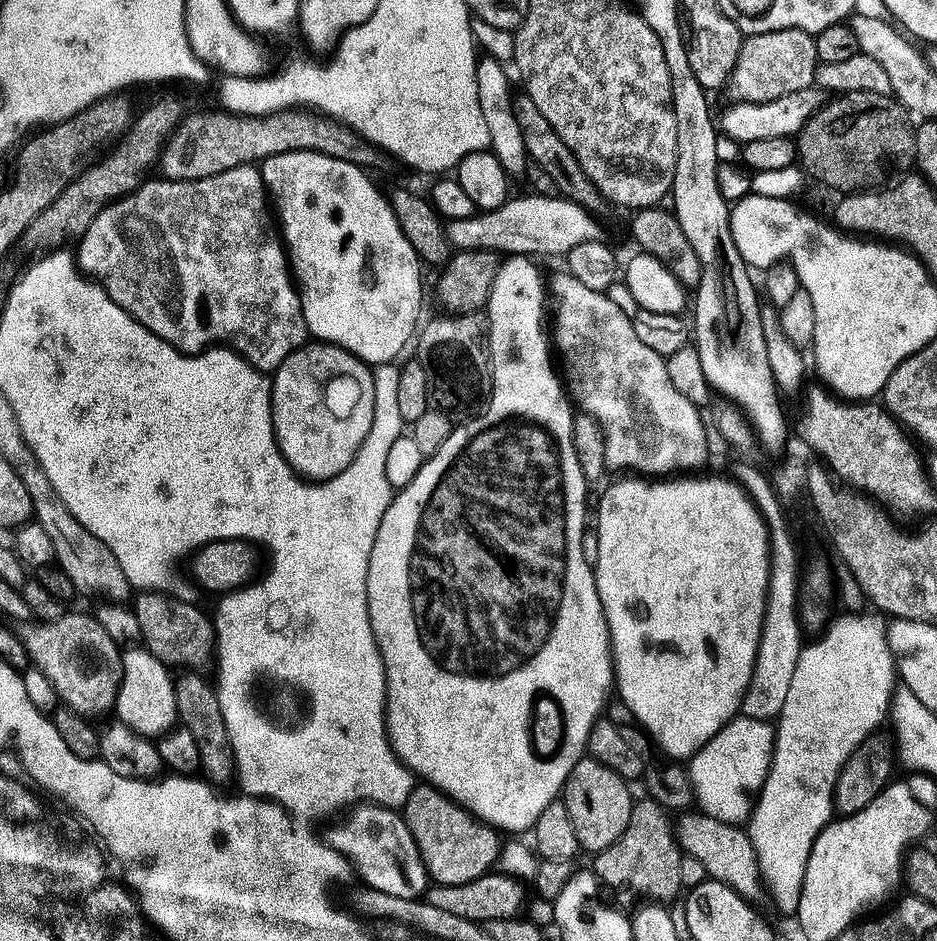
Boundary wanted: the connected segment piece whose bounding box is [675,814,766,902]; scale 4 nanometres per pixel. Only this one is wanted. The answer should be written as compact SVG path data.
M692 814L681 815L681 820L675 825L681 852L685 856L698 858L698 862L706 866L711 879L730 886L742 899L756 902L760 895L763 897L766 892L764 879L760 877L758 858L747 831L743 827L715 820L705 814L690 815Z

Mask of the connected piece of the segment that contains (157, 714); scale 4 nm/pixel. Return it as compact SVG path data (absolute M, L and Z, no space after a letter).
M132 646L123 653L124 674L114 709L119 723L130 726L139 736L159 738L177 727L176 686L173 673L143 646Z

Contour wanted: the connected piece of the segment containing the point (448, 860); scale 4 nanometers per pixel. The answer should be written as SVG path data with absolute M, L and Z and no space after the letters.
M424 782L415 788L404 804L402 815L418 844L433 885L466 886L466 882L488 875L499 865L501 833L431 783Z

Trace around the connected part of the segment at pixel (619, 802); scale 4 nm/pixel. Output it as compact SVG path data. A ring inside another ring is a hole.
M586 756L571 772L562 801L574 824L581 849L599 854L612 848L632 824L633 806L636 803L629 790L629 783L604 764Z

